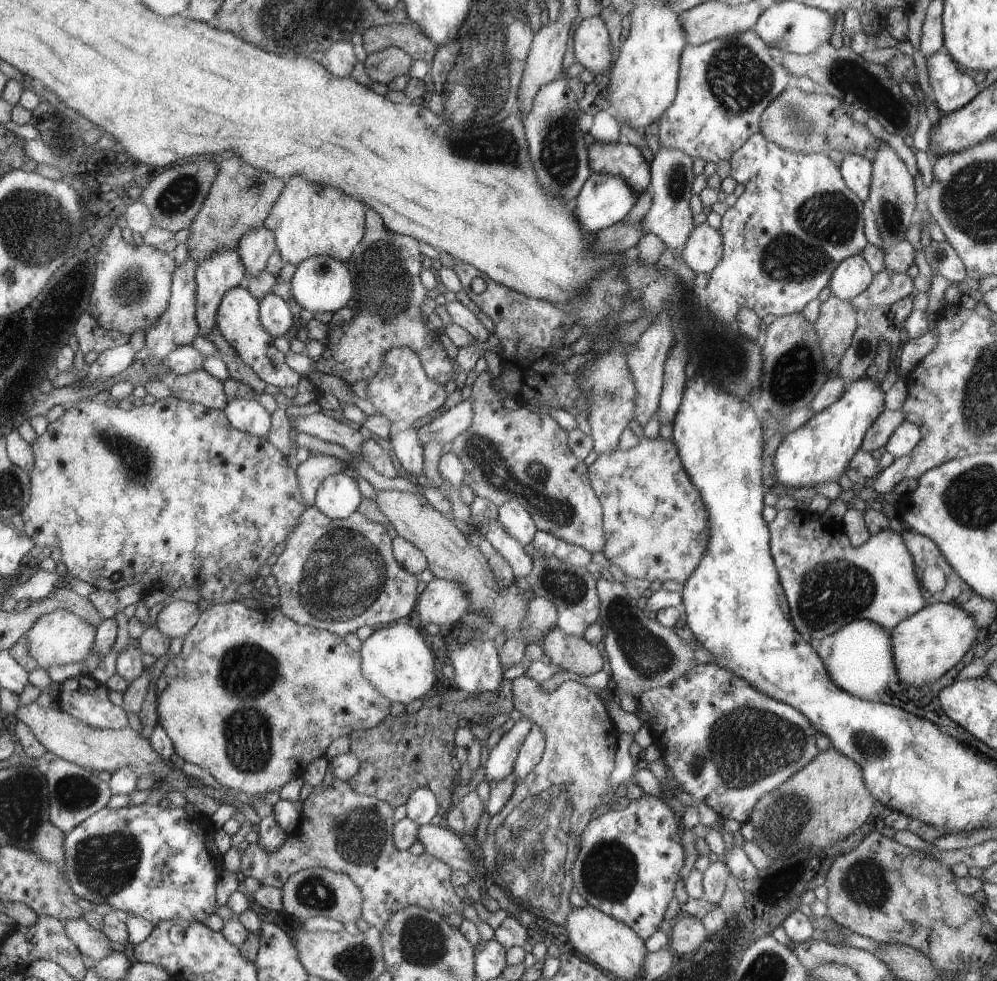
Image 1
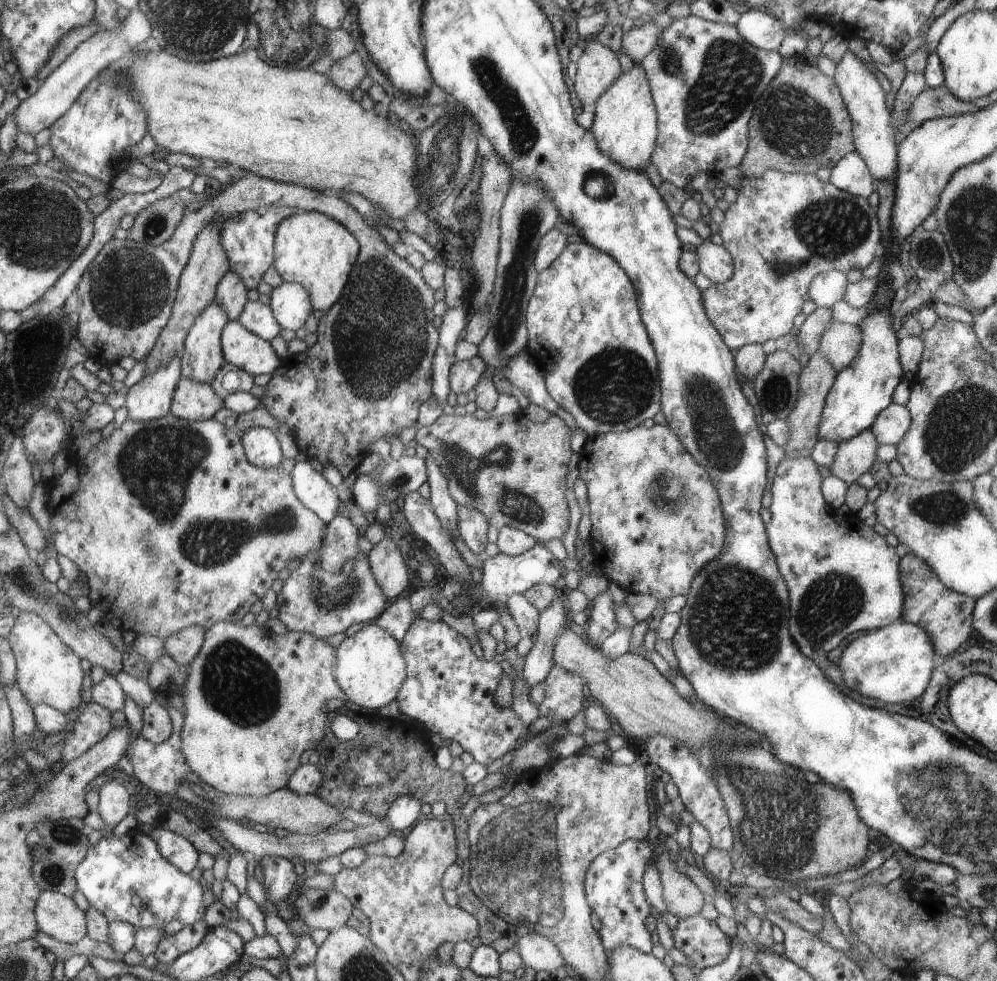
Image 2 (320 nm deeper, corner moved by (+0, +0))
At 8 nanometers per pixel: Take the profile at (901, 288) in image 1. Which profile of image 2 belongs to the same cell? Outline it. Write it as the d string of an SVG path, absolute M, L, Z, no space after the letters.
M817 307L814 312L806 317L797 335L801 353L806 353L809 358L812 358L817 353L820 335L830 321L832 321L831 308L826 307Z

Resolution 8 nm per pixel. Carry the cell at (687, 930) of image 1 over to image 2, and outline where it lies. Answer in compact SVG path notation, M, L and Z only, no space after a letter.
M668 851L658 853L655 864L661 878L662 896L668 915L672 919L700 915L708 901L699 890L700 886L678 870Z

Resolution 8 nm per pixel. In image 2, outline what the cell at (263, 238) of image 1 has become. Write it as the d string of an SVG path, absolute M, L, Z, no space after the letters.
M231 271L226 273L224 280L217 286L214 303L221 304L228 312L230 321L236 321L244 306L248 302L248 289L242 284L240 277Z

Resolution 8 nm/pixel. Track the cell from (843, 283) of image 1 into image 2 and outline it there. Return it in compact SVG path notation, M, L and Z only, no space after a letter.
M834 269L817 274L809 284L809 300L818 307L830 309L844 298L848 285L845 272Z

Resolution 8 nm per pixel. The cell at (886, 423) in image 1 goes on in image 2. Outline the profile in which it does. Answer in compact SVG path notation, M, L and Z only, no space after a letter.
M864 429L860 434L838 443L834 462L829 466L831 475L846 484L857 482L878 459L876 450L878 443L870 429Z

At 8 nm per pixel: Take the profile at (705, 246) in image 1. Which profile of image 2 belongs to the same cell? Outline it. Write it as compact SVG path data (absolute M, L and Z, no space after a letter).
M708 240L696 251L699 258L699 270L715 283L722 284L733 275L732 255L723 247Z

